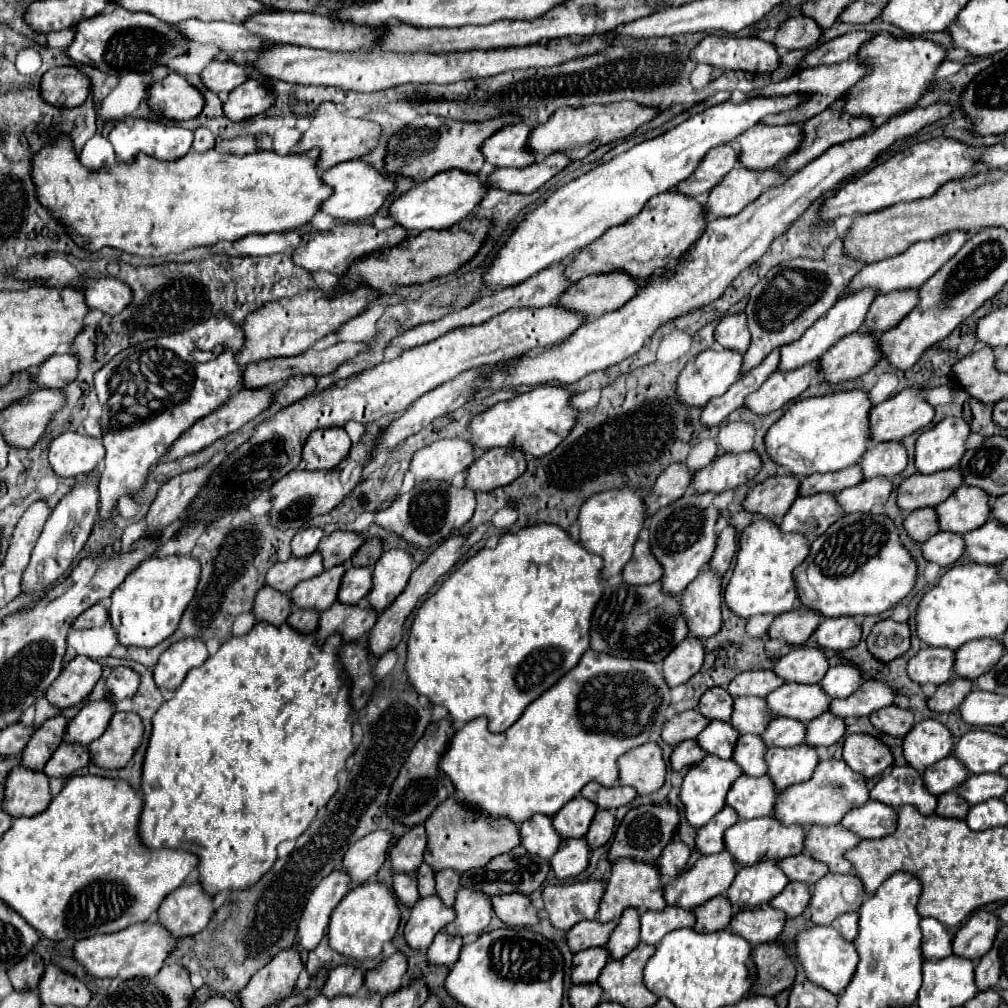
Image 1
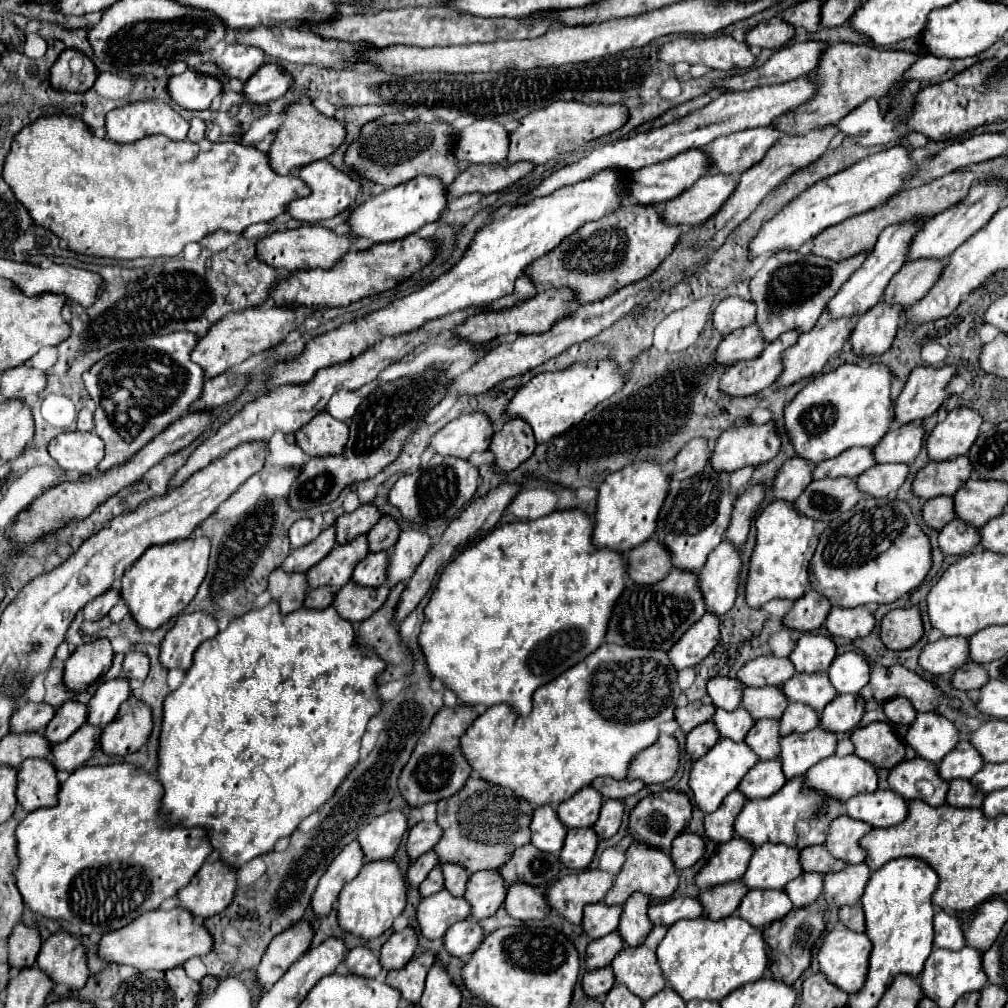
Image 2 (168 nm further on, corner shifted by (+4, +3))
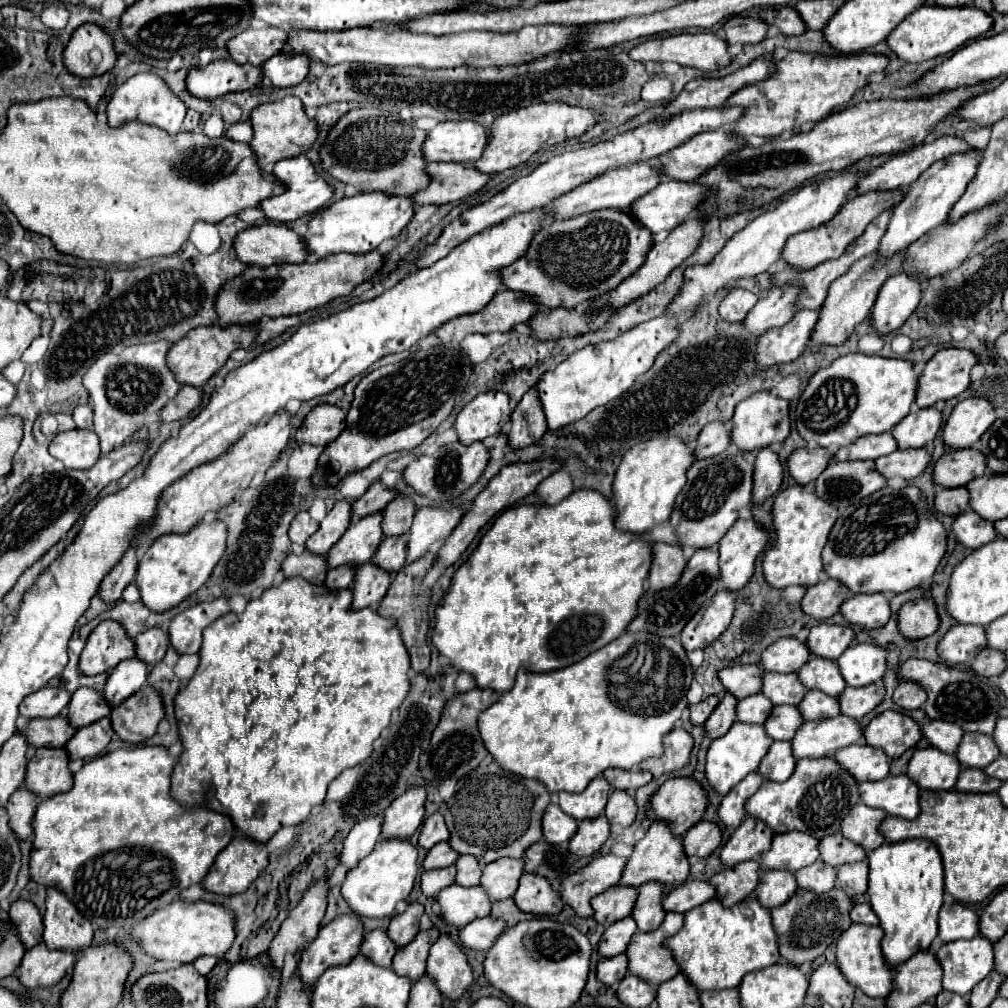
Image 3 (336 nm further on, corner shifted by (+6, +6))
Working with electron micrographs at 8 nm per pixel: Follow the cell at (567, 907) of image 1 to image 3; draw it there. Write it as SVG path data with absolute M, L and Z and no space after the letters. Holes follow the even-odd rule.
M598 856L588 866L568 874L562 880L560 896L580 918L590 918L590 900L608 888L612 888L624 870L626 858L618 856Z

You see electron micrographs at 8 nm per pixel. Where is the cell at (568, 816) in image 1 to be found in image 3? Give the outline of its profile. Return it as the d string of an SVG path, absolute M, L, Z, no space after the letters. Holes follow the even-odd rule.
M596 776L580 794L560 792L560 808L578 822L586 818L598 818L606 808L610 792L612 786L604 780L604 776Z

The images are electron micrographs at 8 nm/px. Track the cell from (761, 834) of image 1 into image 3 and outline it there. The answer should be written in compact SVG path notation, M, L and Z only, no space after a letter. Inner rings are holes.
M824 756L818 760L798 760L786 782L764 782L744 808L748 818L764 822L776 834L800 830L820 840L838 832L842 818L854 804L858 804L858 782L832 758Z

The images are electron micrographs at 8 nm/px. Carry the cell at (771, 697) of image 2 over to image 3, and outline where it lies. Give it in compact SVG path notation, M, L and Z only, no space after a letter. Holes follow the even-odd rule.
M766 672L762 676L762 690L760 690L774 706L778 704L790 704L798 706L802 696L806 694L806 688L798 684L796 674L774 674Z

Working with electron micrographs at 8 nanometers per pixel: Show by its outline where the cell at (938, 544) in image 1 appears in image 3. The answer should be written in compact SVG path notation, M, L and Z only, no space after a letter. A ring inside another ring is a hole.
M966 510L964 514L956 516L956 520L952 522L952 532L954 532L956 540L970 550L984 546L998 536L994 530L994 524L988 520L982 520L972 510Z

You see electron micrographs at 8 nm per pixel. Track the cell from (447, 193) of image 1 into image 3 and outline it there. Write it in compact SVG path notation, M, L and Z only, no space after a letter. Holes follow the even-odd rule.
M360 192L352 198L342 198L334 202L330 208L322 210L322 214L310 220L304 242L312 258L316 260L334 252L364 254L376 250L382 240L398 236L410 224L412 216L414 216L412 196L382 196L382 192Z

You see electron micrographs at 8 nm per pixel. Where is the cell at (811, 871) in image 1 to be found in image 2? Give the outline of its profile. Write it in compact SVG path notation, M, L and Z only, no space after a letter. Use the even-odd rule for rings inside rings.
M822 845L806 847L802 851L800 859L802 859L802 867L806 871L818 871L818 873L834 873L834 871L840 871L840 869L844 869L848 865L846 861L832 857L826 851L826 847L822 847Z

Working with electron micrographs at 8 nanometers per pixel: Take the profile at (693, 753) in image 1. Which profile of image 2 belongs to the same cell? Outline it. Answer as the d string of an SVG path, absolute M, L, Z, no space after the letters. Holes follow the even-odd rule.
M706 721L704 725L694 727L688 733L688 737L686 737L686 751L694 759L700 759L706 751L710 751L716 745L718 739L720 739L720 733L718 733L716 725L712 721Z

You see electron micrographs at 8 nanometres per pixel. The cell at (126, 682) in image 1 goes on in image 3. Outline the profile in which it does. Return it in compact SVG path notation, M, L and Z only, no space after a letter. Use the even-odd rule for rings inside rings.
M150 628L134 638L134 646L136 646L136 658L146 662L148 666L154 666L166 654L168 636L162 628Z

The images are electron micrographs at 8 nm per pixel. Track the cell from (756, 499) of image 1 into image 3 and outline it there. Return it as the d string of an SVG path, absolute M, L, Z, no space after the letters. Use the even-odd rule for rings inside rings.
M800 448L788 458L788 472L796 484L806 486L820 476L830 460L832 454L826 448Z

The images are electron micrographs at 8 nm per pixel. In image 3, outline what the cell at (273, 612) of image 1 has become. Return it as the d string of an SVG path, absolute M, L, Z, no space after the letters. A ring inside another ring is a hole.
M304 550L302 556L294 556L290 554L284 562L282 562L282 572L284 578L294 578L300 576L304 580L308 580L310 584L322 584L328 572L326 560L324 556L312 556L308 550Z

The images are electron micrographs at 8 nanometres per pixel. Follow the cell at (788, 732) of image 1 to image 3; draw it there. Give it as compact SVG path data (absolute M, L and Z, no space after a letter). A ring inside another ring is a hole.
M808 690L802 702L798 704L798 710L802 710L802 720L826 720L838 716L838 698L826 696L818 690Z

